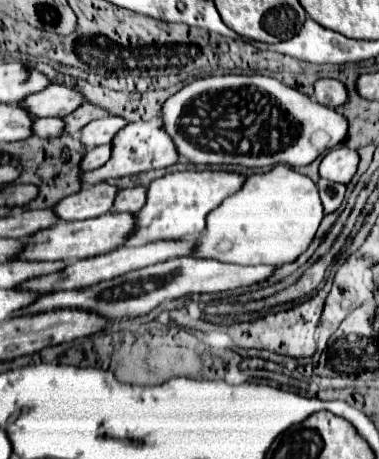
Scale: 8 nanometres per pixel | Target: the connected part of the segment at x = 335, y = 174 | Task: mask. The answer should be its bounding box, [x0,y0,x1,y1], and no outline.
[320,145,360,185]

